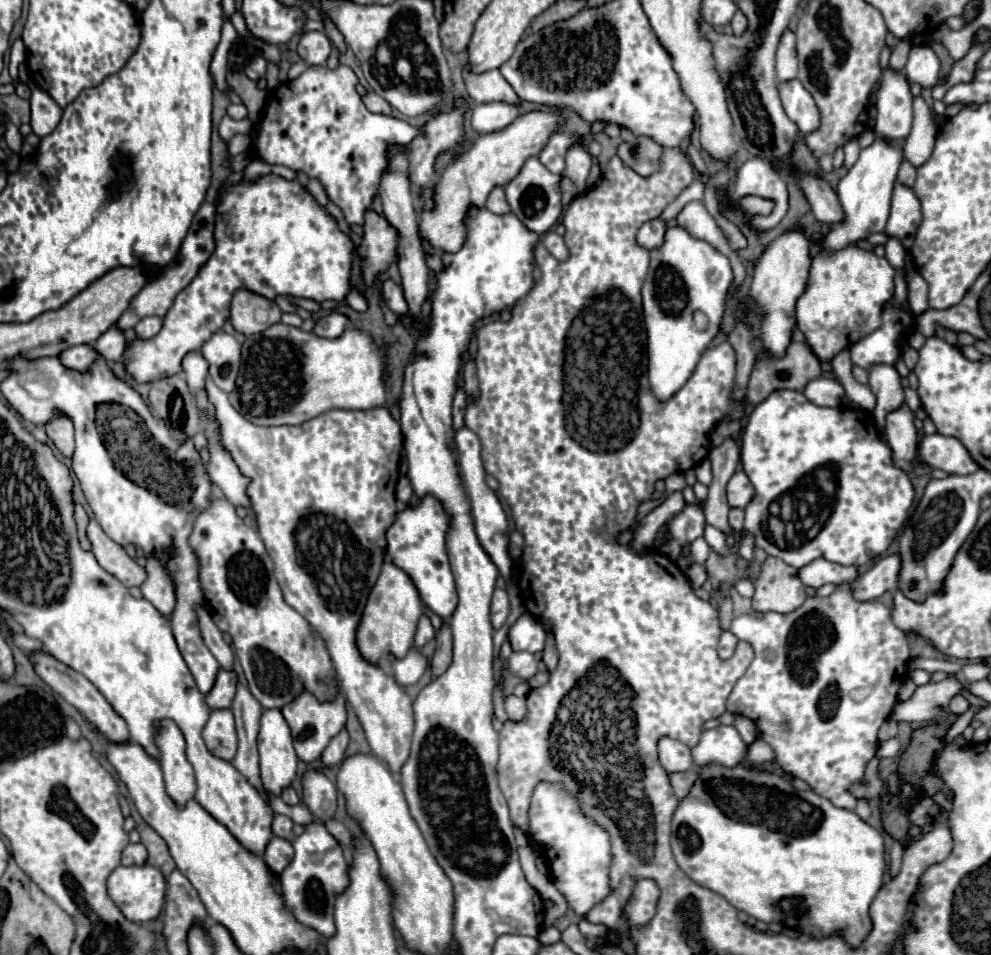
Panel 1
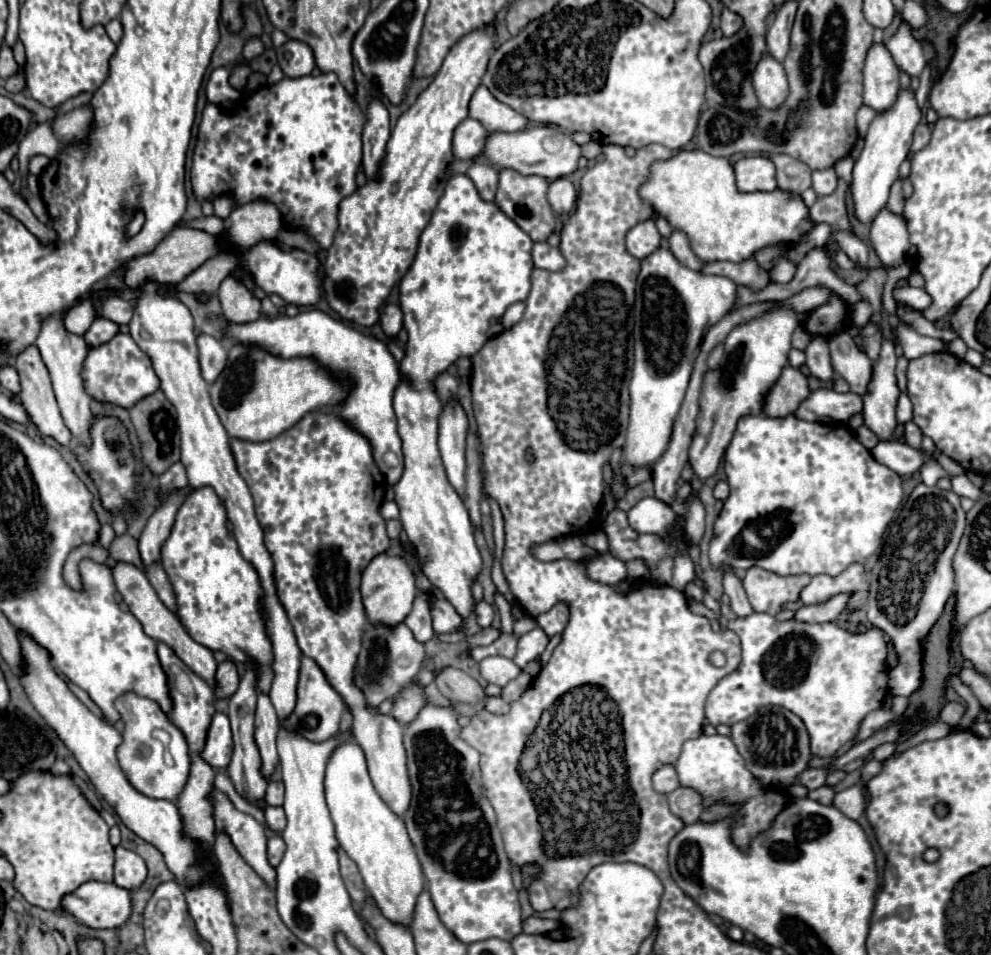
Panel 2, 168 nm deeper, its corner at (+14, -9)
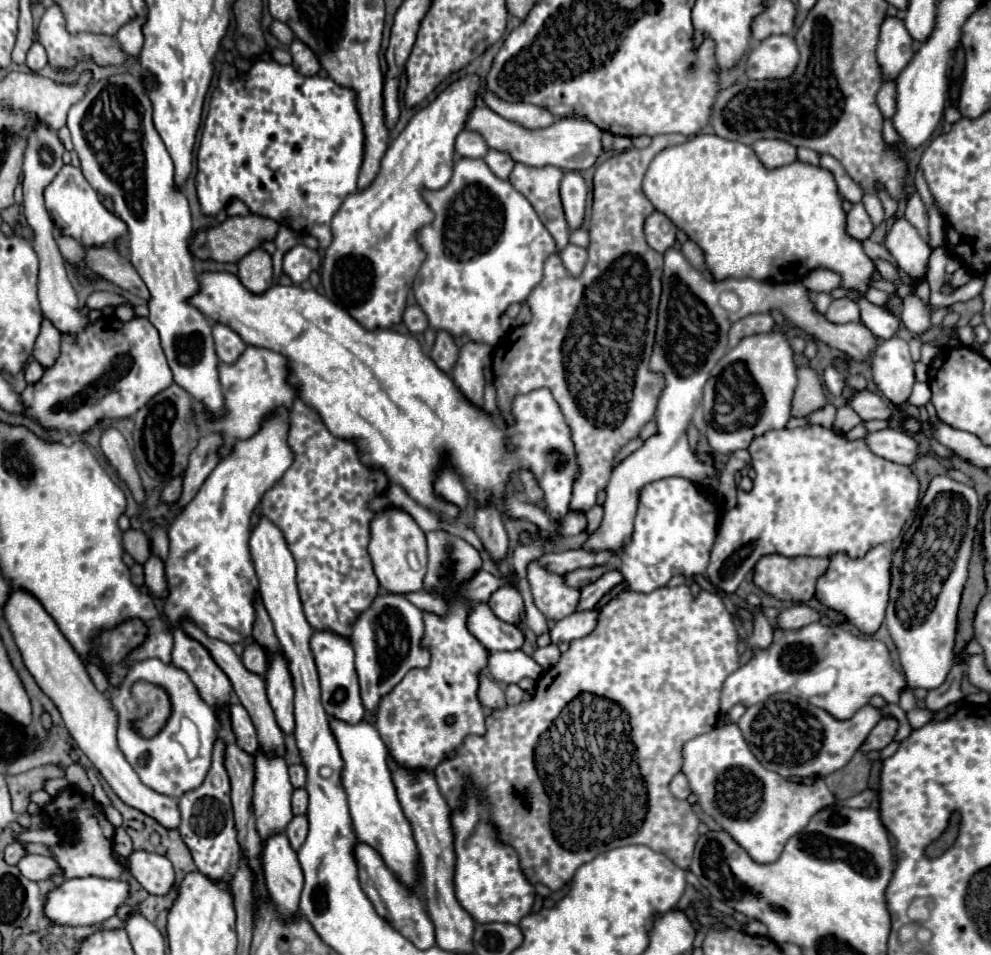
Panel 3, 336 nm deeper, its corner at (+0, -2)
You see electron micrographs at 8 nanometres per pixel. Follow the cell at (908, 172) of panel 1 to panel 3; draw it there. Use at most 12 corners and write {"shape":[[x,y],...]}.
{"shape":[[918,193],[908,195],[904,215],[928,239],[928,215]]}

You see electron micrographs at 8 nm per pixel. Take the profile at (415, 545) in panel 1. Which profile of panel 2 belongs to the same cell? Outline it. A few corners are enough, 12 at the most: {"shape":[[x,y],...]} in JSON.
{"shape":[[442,596],[432,600],[436,634],[464,630],[464,618]]}

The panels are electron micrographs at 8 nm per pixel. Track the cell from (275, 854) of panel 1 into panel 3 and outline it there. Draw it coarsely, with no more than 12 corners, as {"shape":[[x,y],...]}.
{"shape":[[298,815],[288,823],[286,837],[294,851],[300,849],[308,819]]}

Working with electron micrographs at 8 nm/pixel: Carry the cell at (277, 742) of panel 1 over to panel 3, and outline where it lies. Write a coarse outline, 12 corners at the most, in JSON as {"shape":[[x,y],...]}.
{"shape":[[276,653],[266,695],[282,733],[294,733],[292,677]]}

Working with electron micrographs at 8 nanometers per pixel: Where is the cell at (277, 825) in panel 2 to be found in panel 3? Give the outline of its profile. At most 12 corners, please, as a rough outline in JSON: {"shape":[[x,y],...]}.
{"shape":[[296,789],[292,795],[292,813],[304,815],[308,793]]}

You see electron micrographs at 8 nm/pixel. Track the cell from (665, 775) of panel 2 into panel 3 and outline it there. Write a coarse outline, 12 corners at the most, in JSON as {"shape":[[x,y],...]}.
{"shape":[[684,773],[674,775],[670,791],[678,799],[690,795]]}

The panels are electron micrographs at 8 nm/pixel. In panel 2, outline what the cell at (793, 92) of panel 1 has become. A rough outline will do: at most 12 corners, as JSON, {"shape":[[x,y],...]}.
{"shape":[[768,52],[754,68],[762,106],[778,108],[788,96],[784,66]]}

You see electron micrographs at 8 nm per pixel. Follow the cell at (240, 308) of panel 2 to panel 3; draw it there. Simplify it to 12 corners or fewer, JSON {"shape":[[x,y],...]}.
{"shape":[[254,249],[238,261],[238,279],[254,295],[272,285],[272,259]]}

